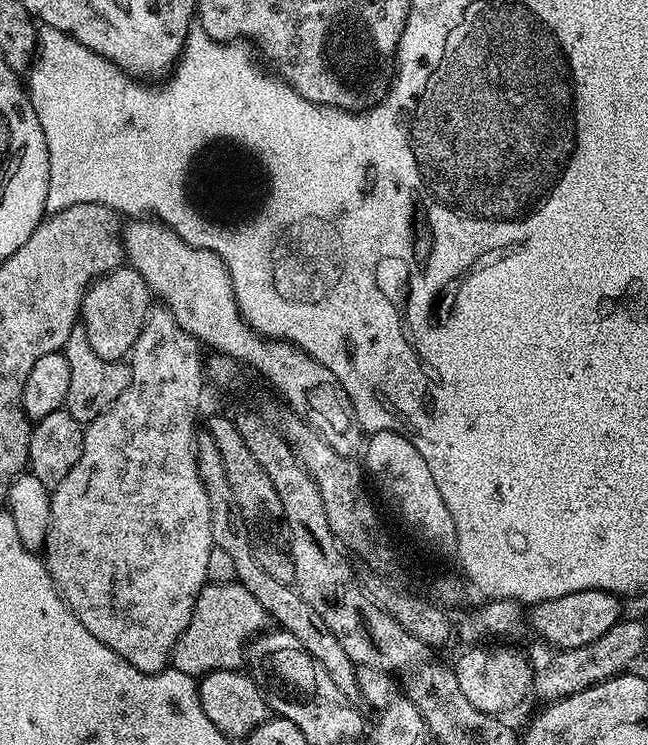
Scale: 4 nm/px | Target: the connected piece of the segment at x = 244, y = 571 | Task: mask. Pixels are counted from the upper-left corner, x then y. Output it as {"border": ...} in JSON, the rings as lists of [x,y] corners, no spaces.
{"border":[[[207,430],[197,431],[196,434],[196,465],[198,474],[202,478],[202,486],[210,498],[212,543],[215,547],[226,550],[226,558],[232,565],[235,579],[242,586],[246,586],[246,590],[250,590],[250,594],[254,594],[254,598],[258,598],[262,610],[266,610],[275,623],[277,620],[280,623],[277,625],[283,631],[290,633],[297,644],[304,649],[304,652],[310,654],[310,658],[314,658],[318,662],[318,666],[322,666],[322,670],[326,670],[326,674],[330,674],[334,686],[338,686],[338,690],[342,690],[345,698],[352,698],[352,695],[355,697],[358,692],[356,686],[357,665],[352,663],[346,650],[342,650],[338,638],[334,638],[334,634],[330,634],[330,626],[326,626],[326,622],[322,622],[322,617],[309,606],[306,598],[298,595],[292,584],[283,584],[278,582],[278,578],[270,578],[270,574],[266,574],[266,570],[262,570],[262,566],[254,558],[252,539],[244,526],[244,520],[240,517],[240,511],[236,509],[236,499],[230,490],[226,469],[222,466],[222,454],[218,454],[218,446],[214,446],[214,438],[210,438]]]}

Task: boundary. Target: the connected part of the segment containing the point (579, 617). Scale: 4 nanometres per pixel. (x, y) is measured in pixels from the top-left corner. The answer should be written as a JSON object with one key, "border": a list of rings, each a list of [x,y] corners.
{"border":[[[578,590],[574,594],[562,594],[562,598],[553,600],[542,600],[538,604],[533,604],[527,609],[526,620],[537,632],[539,639],[544,644],[553,649],[571,649],[574,647],[586,646],[587,643],[594,642],[601,638],[612,626],[620,622],[621,597],[613,592],[603,592],[602,590]]]}

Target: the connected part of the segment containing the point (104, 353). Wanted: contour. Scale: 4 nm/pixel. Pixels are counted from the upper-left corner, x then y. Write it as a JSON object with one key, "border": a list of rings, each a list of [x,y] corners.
{"border":[[[131,266],[115,268],[93,280],[86,289],[84,303],[80,306],[82,327],[86,330],[86,338],[90,338],[90,347],[98,358],[123,361],[132,350],[138,336],[142,333],[150,311],[150,293],[148,284]]]}

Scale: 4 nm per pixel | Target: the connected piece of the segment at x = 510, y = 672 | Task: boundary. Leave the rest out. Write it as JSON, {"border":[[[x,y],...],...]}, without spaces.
{"border":[[[472,646],[453,665],[462,694],[477,710],[495,716],[504,716],[514,709],[532,689],[533,670],[527,653],[512,646]]]}

